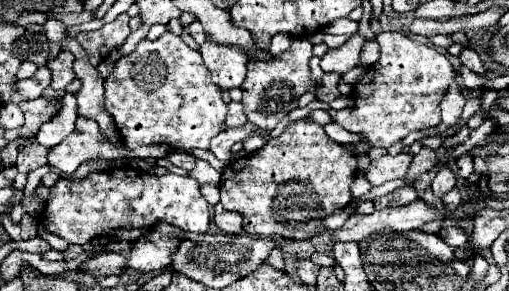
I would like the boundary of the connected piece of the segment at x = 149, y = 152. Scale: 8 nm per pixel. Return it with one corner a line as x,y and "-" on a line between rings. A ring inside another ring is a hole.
78,117
78,121
76,121
76,129
60,143
60,145
56,145
56,147
52,147
50,149
50,157
48,157
48,163
52,165
52,167
56,167
56,169
60,169
62,173
74,173
82,163
86,163
86,161
98,161
98,159
118,159
126,157
128,159
134,158
164,158
165,152
164,147
160,152
158,151
158,144
152,145
144,145
134,150
128,149
126,147
116,147
108,137
104,137
102,133
100,133
100,125
96,123
96,121
92,121
92,119
86,119
86,117

